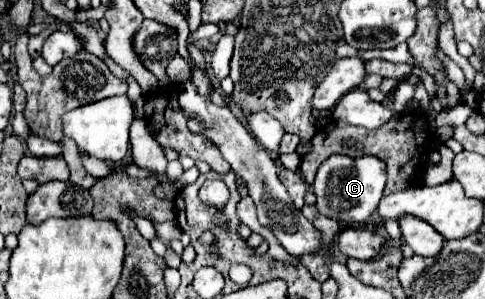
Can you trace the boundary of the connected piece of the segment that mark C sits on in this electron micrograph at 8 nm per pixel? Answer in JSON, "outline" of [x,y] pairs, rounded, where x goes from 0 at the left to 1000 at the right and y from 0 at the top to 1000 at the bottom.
{"outline":[[[685,522],[685,528],[676,528],[676,542],[668,542],[668,555],[660,555],[652,602],[647,602],[656,709],[676,729],[689,729],[705,749],[751,742],[775,709],[792,622],[796,622],[796,555],[792,555],[792,542],[784,542],[784,528]]]}

